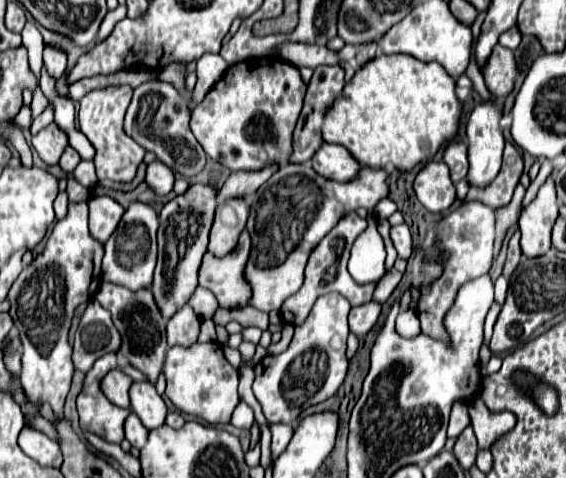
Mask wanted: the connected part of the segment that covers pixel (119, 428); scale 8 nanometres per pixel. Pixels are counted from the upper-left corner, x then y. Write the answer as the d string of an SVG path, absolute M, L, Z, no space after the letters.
M108 352L96 360L92 370L84 378L84 388L78 394L80 428L92 432L106 442L120 444L124 438L124 418L130 410L112 406L104 394L100 394L100 378L116 368L116 354Z

